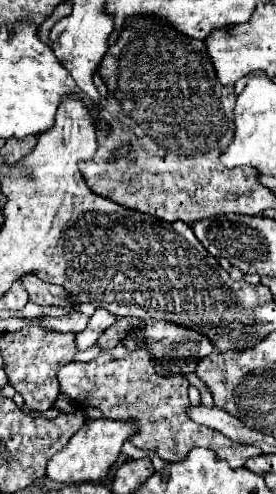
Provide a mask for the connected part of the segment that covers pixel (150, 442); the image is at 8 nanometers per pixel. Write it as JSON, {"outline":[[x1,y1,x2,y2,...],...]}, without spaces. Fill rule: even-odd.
{"outline":[[119,344,109,352,101,352,91,362,71,362,63,366,57,372,57,380,61,392,67,394,71,400,75,400,79,406,99,408,107,418,135,420,139,424,139,432,133,436,133,446,151,450,165,462,181,462,195,446,213,450,219,460,231,462,233,468,243,466,247,458,259,454,257,446,237,444,227,436,223,436,221,432,195,424,187,414,187,410,191,408,187,396,189,380,185,376,161,378,153,370,147,350,129,352,123,348,123,344],[141,382,151,382,151,384,141,384]]}

